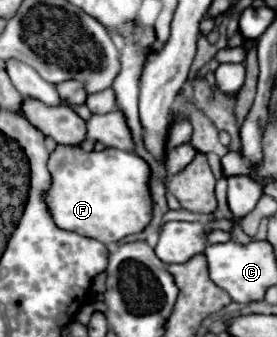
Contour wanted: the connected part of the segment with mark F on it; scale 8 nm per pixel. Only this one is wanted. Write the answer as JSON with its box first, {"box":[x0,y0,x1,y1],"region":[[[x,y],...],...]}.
{"box":[46,146,152,244],"region":[[[58,146],[48,160],[52,174],[52,188],[46,194],[48,208],[54,222],[62,230],[72,230],[82,236],[94,238],[102,244],[112,244],[128,234],[142,232],[152,220],[152,196],[150,196],[150,166],[136,154],[118,148],[104,148],[100,152],[84,152],[80,146]]]}

